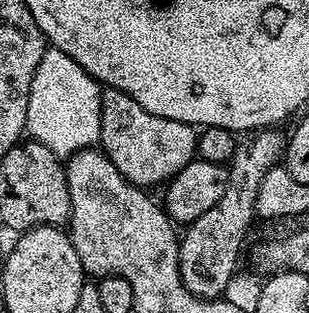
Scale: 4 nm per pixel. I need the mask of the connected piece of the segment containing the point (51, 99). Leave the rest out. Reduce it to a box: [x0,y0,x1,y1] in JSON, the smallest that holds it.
[25,49,101,160]

